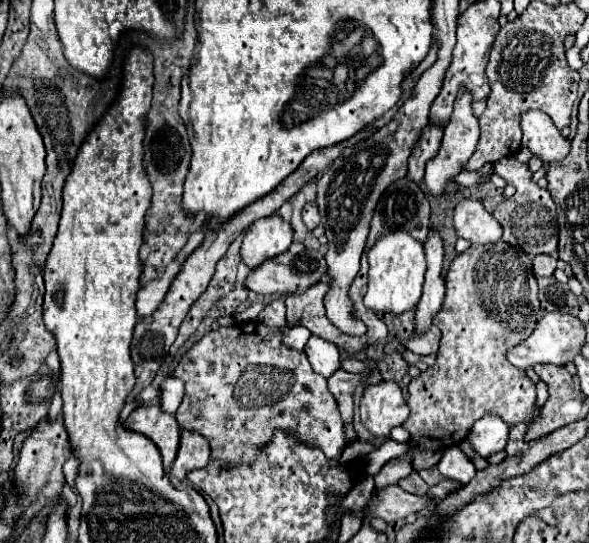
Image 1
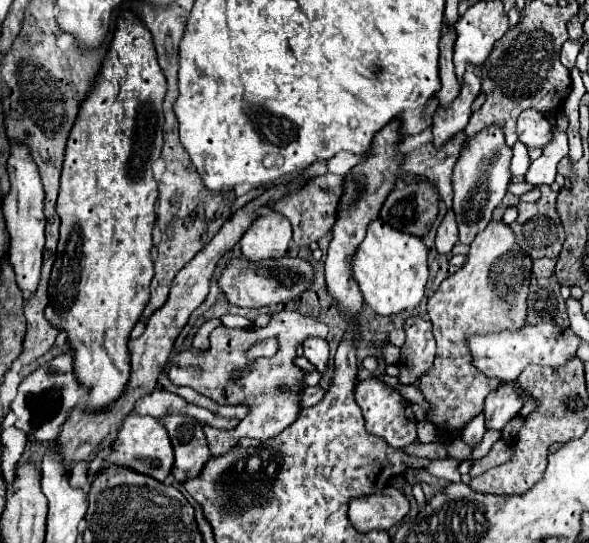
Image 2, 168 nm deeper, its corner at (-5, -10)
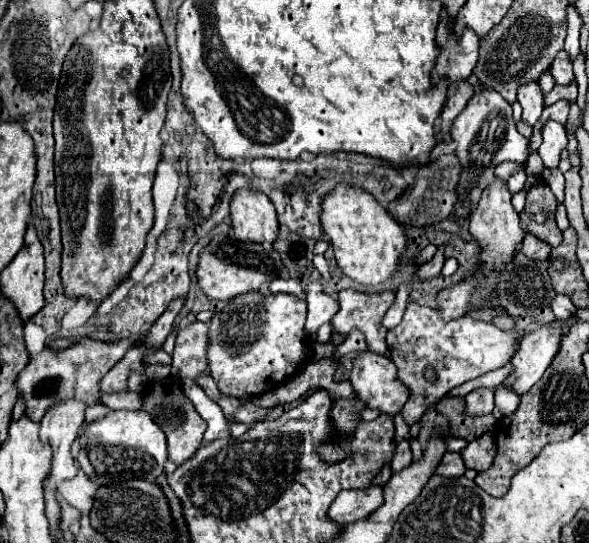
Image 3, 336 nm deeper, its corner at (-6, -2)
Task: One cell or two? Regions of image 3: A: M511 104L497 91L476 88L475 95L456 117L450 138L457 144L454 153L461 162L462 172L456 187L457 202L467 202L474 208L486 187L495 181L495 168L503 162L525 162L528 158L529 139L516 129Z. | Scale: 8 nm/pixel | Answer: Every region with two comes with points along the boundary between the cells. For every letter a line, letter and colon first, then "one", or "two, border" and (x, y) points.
A: one

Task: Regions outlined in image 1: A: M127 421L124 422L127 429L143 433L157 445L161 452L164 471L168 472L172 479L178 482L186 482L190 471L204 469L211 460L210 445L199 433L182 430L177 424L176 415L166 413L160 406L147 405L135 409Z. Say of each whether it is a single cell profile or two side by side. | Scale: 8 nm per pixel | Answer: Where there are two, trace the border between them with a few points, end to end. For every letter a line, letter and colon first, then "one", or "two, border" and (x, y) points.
A: two, border (182, 430), (180, 432), (176, 457), (171, 463), (169, 472)

